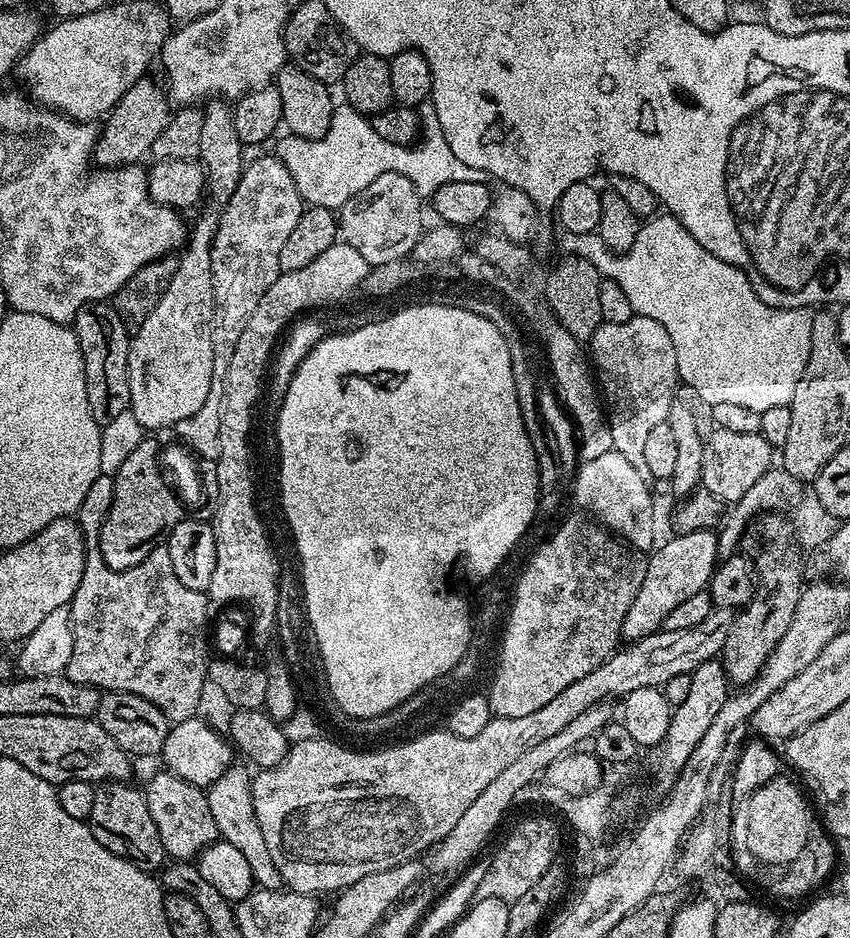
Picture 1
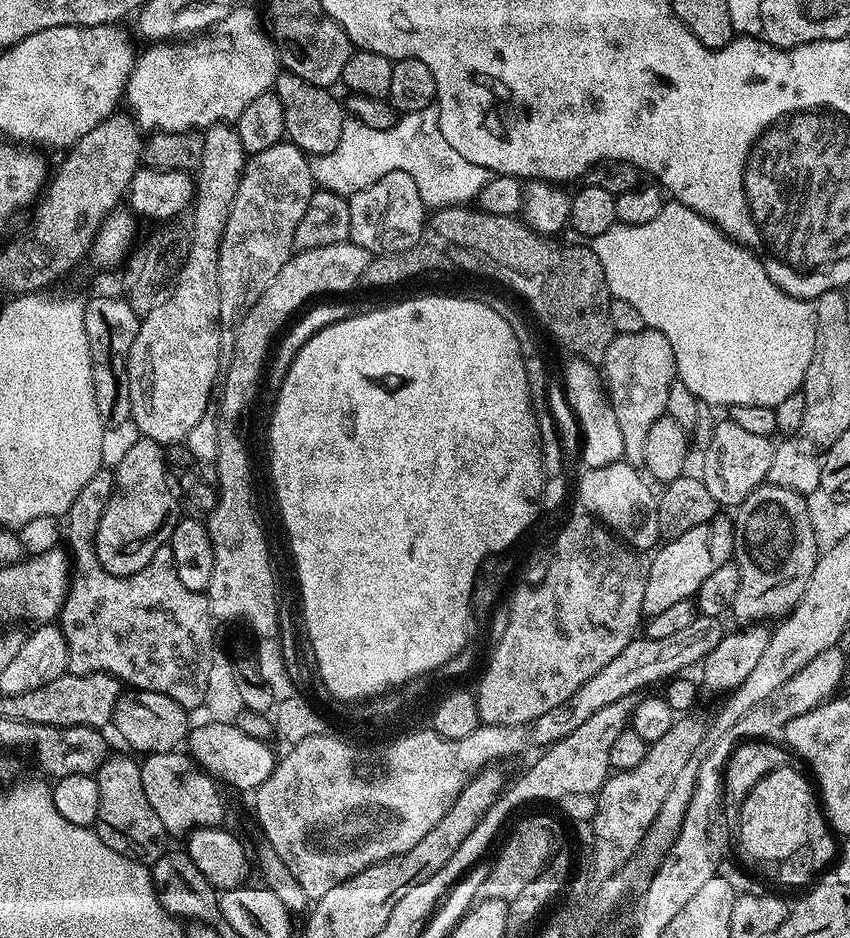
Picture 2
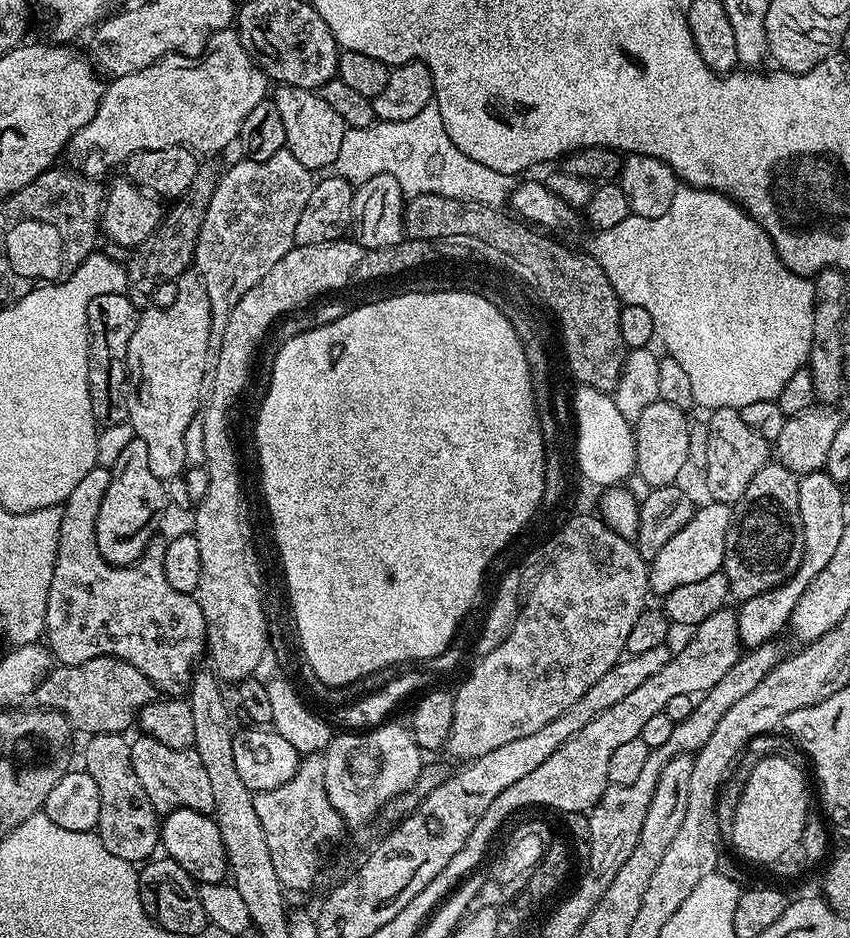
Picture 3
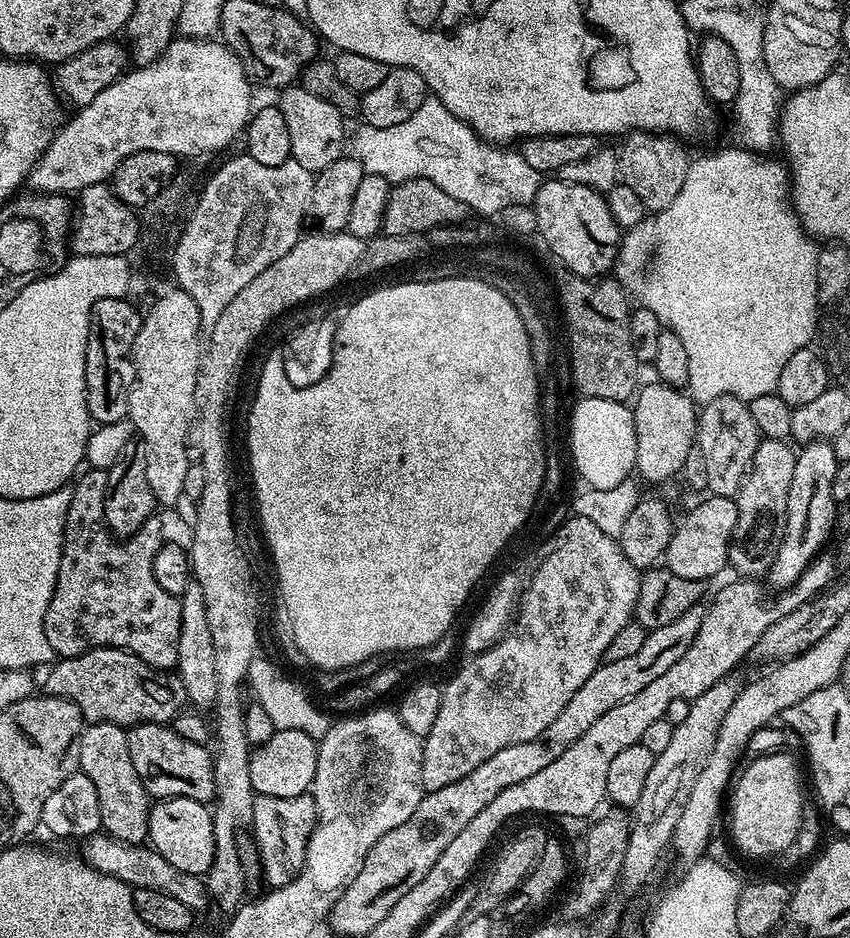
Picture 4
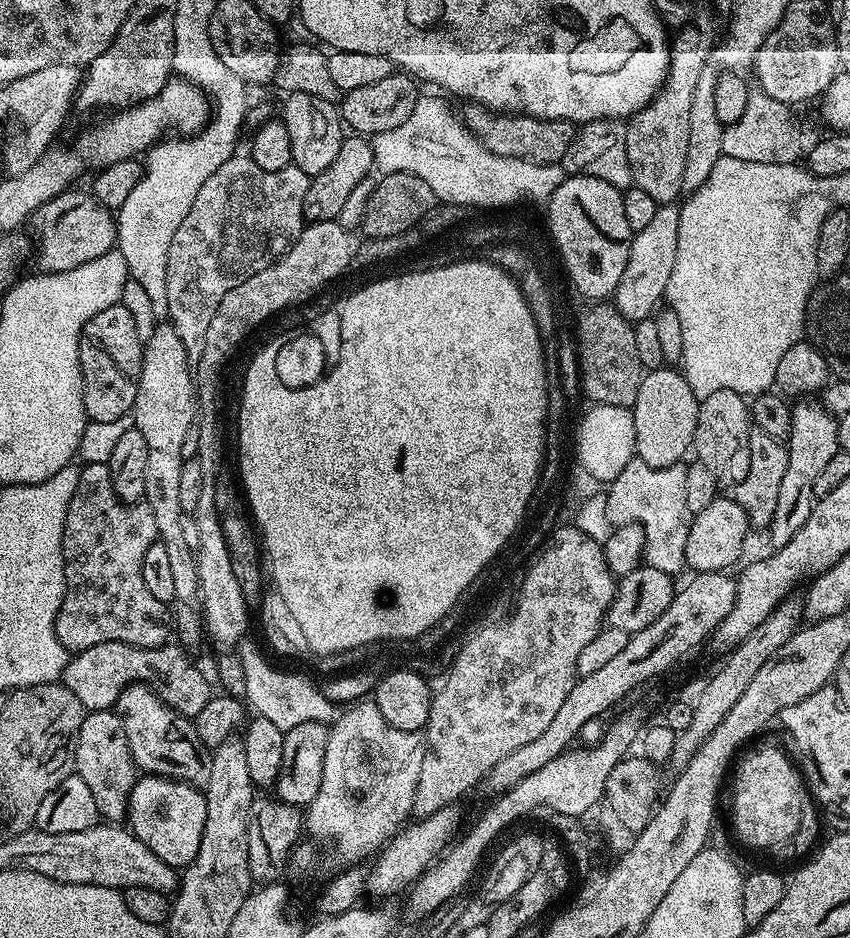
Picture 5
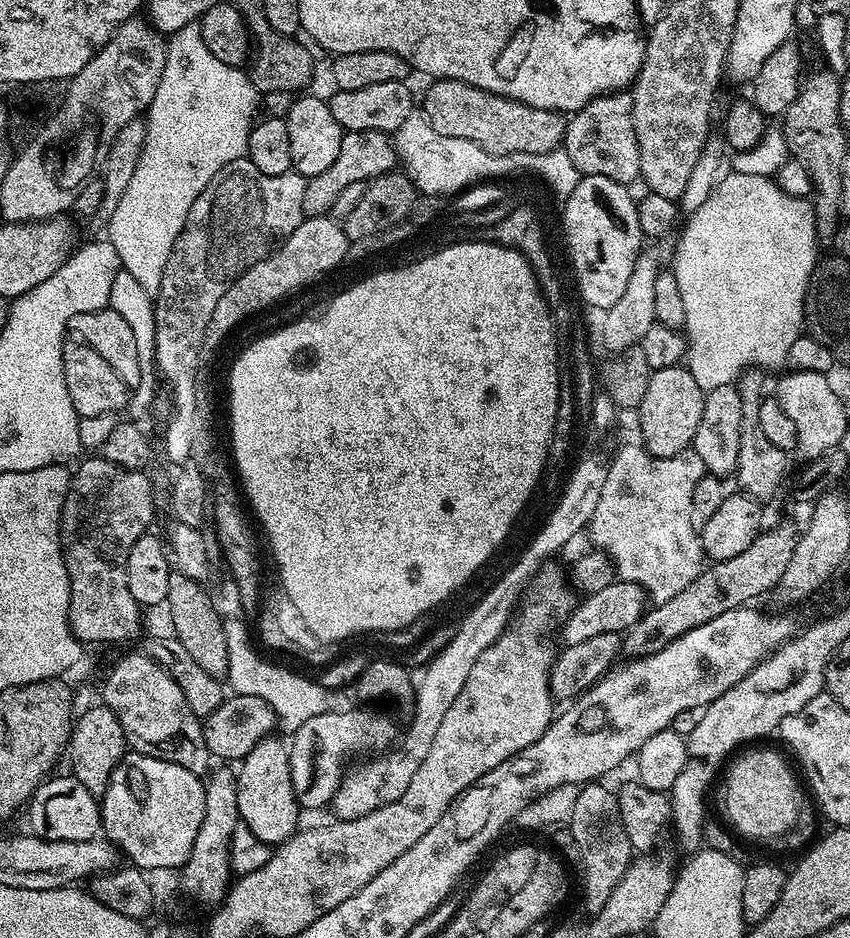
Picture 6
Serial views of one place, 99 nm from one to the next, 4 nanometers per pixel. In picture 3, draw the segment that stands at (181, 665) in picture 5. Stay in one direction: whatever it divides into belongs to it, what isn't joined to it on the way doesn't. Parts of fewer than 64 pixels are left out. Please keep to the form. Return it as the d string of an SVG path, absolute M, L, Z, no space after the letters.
M99 656L90 658L90 662L81 664L60 664L53 667L48 677L32 691L31 703L37 708L52 708L55 712L61 712L69 724L77 733L88 732L119 732L127 733L128 727L137 723L140 712L150 703L157 699L156 687L130 662L120 660L116 656Z

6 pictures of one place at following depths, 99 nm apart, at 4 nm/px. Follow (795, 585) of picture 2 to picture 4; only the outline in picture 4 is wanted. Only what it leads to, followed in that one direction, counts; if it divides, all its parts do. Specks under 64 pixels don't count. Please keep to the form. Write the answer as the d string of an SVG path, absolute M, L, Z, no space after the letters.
M761 439L758 450L754 450L752 466L734 497L737 525L728 544L728 564L737 577L763 577L778 554L786 530L786 494L790 494L796 454L797 449L788 440Z

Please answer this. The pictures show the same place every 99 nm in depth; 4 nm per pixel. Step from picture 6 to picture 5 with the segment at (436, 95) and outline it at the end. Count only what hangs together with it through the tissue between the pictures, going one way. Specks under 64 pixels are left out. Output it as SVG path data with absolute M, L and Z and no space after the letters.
M471 102L465 103L463 107L464 124L480 139L482 146L506 158L522 158L535 164L560 164L578 131L577 125L571 120L543 120L533 116L494 112L486 106Z

